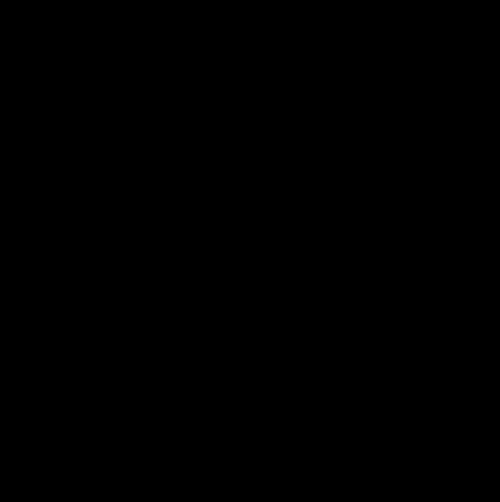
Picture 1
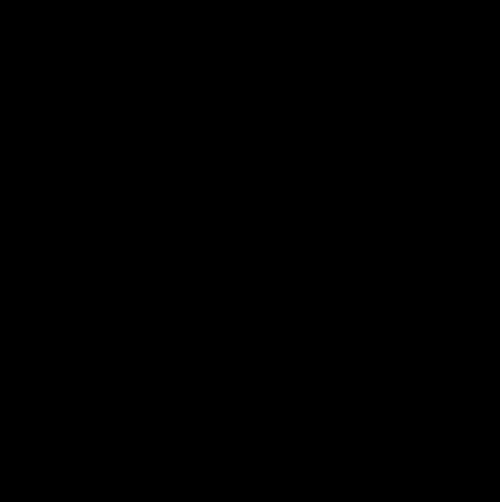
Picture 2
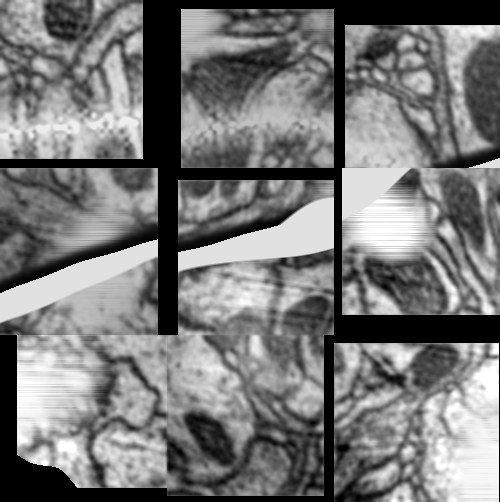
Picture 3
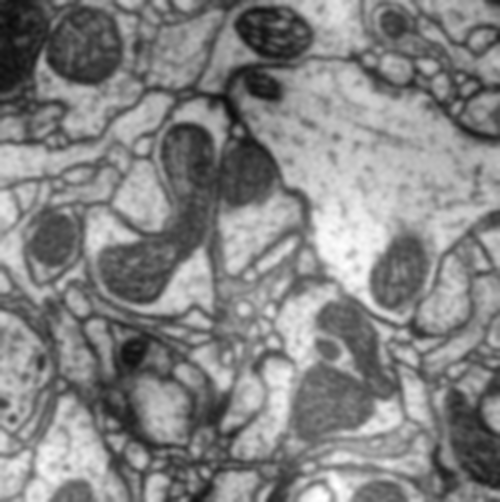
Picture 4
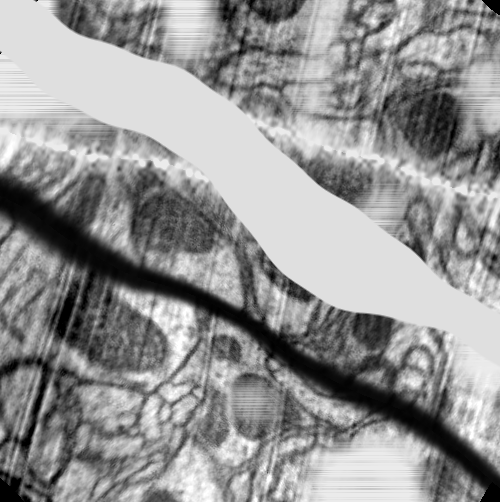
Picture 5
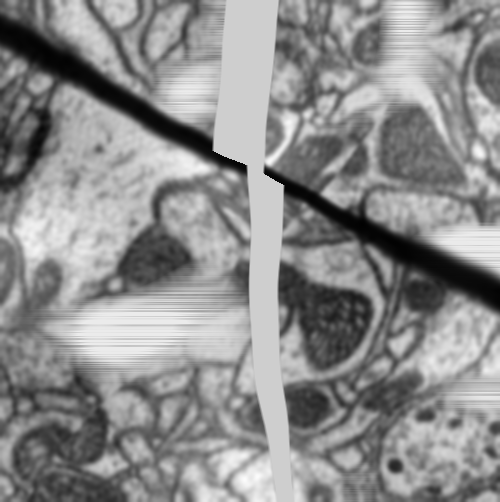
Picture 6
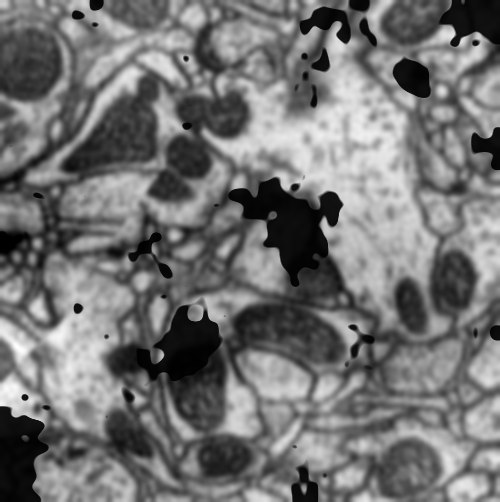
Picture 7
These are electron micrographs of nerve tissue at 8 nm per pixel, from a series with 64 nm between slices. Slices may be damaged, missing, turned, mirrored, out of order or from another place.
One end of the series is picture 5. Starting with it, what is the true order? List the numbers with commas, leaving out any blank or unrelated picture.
5, 4, 6, 7, 3

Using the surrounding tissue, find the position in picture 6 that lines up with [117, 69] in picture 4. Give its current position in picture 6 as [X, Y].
[66, 421]

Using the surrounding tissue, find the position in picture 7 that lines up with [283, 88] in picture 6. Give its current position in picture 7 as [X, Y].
[233, 48]

